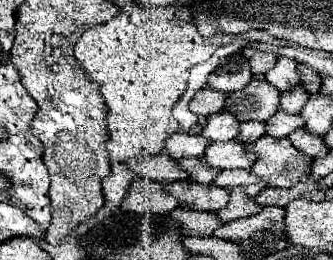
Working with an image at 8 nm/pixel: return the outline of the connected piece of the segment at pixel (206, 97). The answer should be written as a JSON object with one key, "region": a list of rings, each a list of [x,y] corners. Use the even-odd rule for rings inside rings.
{"region":[[[202,88],[190,100],[190,112],[206,118],[206,116],[210,116],[214,112],[220,112],[224,108],[224,102],[226,102],[226,94],[210,90],[210,88]]]}

